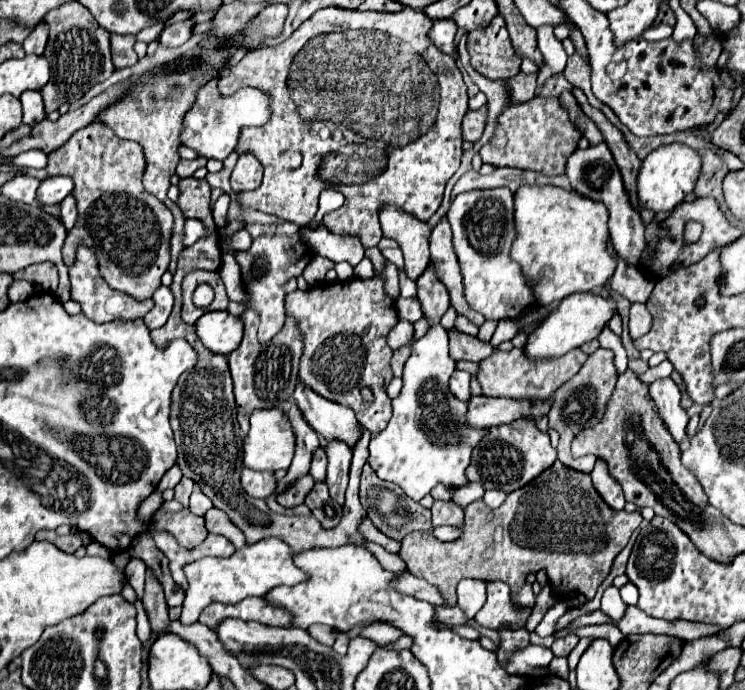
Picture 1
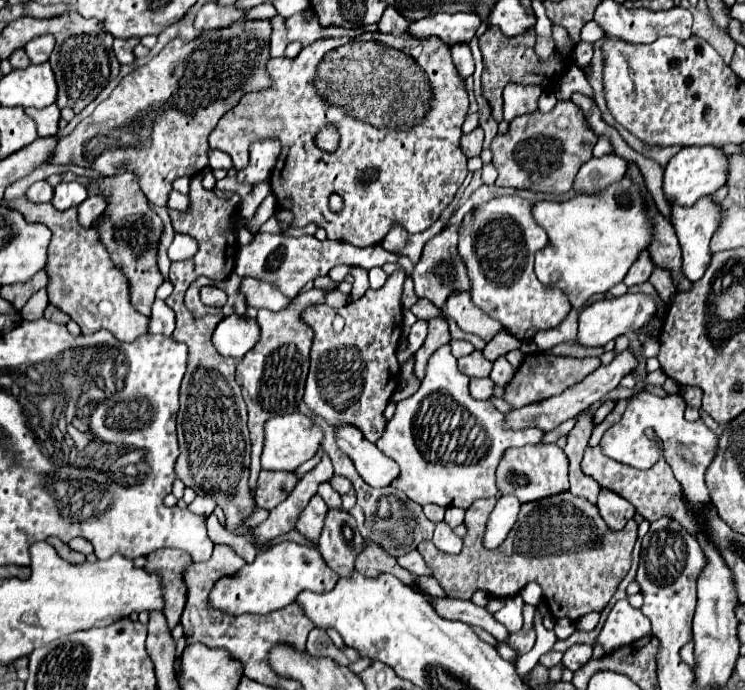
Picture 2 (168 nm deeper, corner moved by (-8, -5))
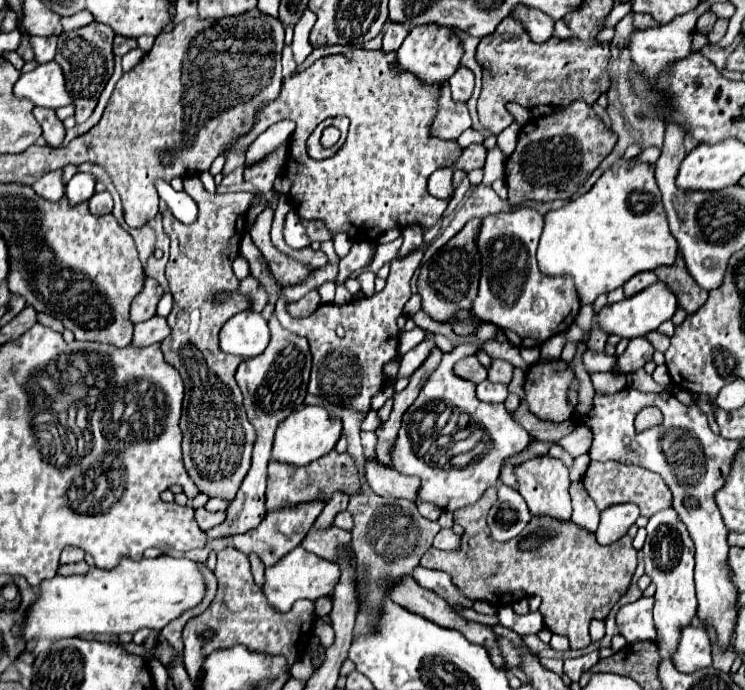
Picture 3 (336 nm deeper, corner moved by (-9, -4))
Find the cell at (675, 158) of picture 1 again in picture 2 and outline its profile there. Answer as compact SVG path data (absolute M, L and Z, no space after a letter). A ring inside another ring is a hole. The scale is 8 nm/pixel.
M683 147L677 155L671 157L671 161L665 167L663 177L663 195L667 201L677 203L681 207L691 207L695 201L699 201L705 195L715 193L719 187L725 185L725 173L727 173L727 157L717 147Z

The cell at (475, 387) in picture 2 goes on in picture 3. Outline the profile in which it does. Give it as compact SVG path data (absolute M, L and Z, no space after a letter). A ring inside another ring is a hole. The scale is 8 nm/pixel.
M484 380L484 382L478 384L476 394L478 394L478 400L482 400L482 402L500 404L500 402L506 400L508 390L506 390L504 384L494 384L494 382L490 382L490 380Z

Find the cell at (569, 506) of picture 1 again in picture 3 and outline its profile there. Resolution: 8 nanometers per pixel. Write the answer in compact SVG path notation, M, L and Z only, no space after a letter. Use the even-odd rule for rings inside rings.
M488 488L476 504L456 510L454 522L466 530L460 548L454 552L430 548L422 556L420 566L448 572L464 596L470 600L490 602L496 608L510 606L526 596L540 596L544 626L552 634L566 636L572 650L586 648L590 644L590 622L594 618L606 620L612 606L626 594L632 582L638 562L638 552L632 548L632 540L638 526L632 526L616 544L602 546L596 542L594 534L580 532L572 522L560 524L558 520L532 516L520 536L508 542L496 542L486 524L488 510L494 502L496 488Z

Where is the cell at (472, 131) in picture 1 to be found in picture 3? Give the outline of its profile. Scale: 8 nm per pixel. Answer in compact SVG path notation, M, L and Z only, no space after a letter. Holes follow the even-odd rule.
M472 144L466 150L462 150L462 154L454 162L454 166L456 166L456 170L462 170L462 172L468 174L470 170L482 168L484 166L484 160L486 160L486 148L484 146L478 146L478 144Z

